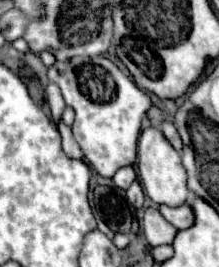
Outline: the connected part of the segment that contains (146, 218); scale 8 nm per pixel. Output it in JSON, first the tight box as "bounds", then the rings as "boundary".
{"bounds":[143,207,177,247],"boundary":[[[147,207],[143,213],[143,233],[145,233],[149,245],[155,247],[155,245],[173,243],[177,229],[161,217],[157,207]]]}

